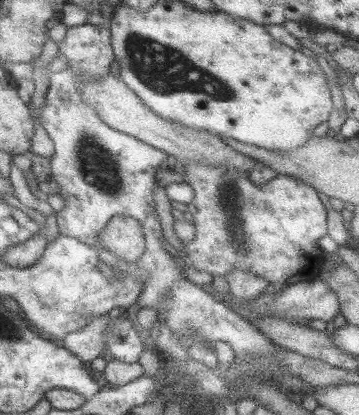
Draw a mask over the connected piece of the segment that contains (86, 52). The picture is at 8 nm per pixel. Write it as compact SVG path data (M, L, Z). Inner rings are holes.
M71 26L67 28L65 39L58 42L60 56L64 56L68 60L68 68L51 74L49 79L49 88L47 89L44 106L40 108L40 125L48 133L48 136L54 142L54 155L50 158L51 178L60 186L60 196L65 198L64 210L55 214L58 222L58 231L65 236L80 240L91 247L99 250L99 258L108 267L117 274L133 274L139 276L143 280L143 287L137 298L136 307L140 308L156 308L158 311L158 320L168 322L169 327L175 334L185 334L187 330L195 332L193 338L205 338L211 342L222 340L227 342L236 358L248 358L258 362L260 366L264 366L268 372L273 374L273 382L289 392L299 392L302 394L312 394L316 387L312 387L305 380L292 374L278 361L277 354L281 346L274 344L267 336L260 332L255 326L251 325L251 321L246 318L246 314L238 311L235 307L225 304L212 293L206 292L202 286L196 285L189 281L180 273L180 269L176 265L174 258L168 250L164 248L166 236L162 232L162 226L156 211L154 203L154 188L156 188L156 170L160 164L168 159L168 156L160 150L155 149L140 140L124 135L118 130L113 130L107 126L92 110L82 94L78 94L78 80L82 77L92 80L104 79L111 74L110 66L115 61L111 43L111 32L103 26ZM126 216L134 218L144 232L147 247L144 254L136 262L125 262L120 260L115 254L110 254L103 244L99 242L99 236L106 230L106 226L113 217Z

